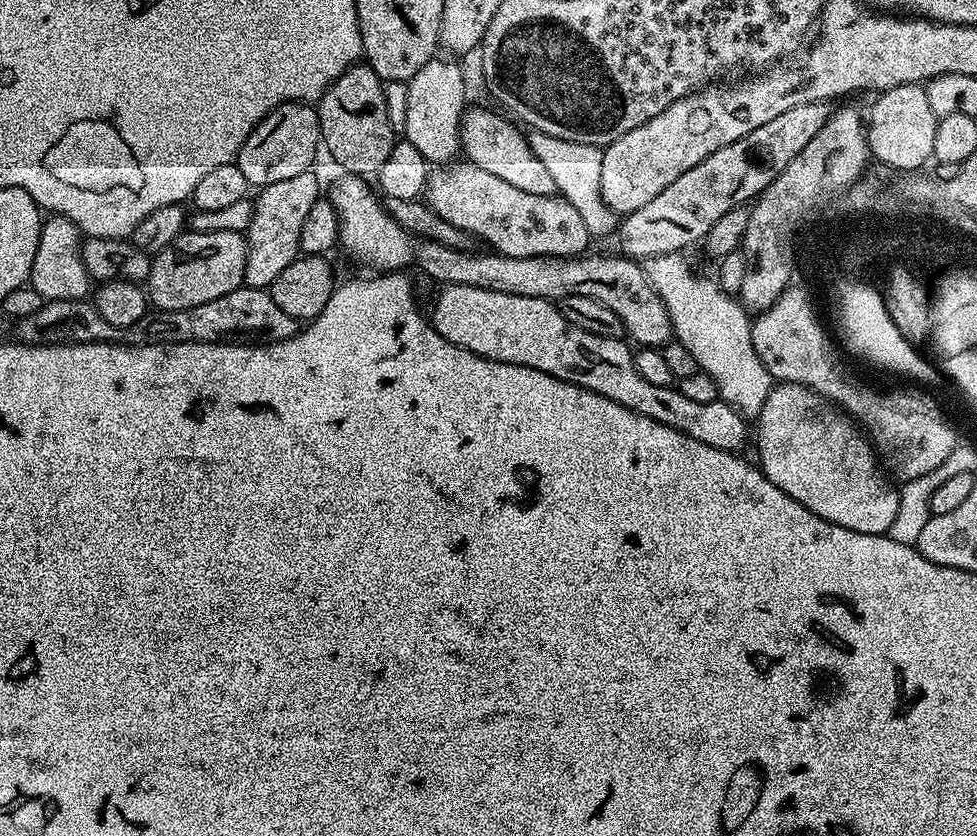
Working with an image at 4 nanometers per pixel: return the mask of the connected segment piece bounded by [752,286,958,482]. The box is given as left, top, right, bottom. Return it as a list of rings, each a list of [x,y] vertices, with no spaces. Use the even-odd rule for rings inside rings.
[[[795,286],[785,288],[768,309],[755,313],[752,320],[754,350],[773,381],[810,388],[847,413],[866,433],[883,467],[897,481],[922,478],[922,474],[930,474],[930,470],[942,466],[942,461],[950,458],[950,450],[954,450],[958,436],[940,413],[935,398],[927,396],[920,386],[888,388],[883,392],[880,388],[863,384],[848,369],[849,361],[841,355],[833,337],[829,336],[824,333],[812,309],[807,290]]]

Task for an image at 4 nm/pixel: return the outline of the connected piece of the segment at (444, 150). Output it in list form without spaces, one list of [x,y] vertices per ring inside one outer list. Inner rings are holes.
[[[433,58],[414,74],[412,80],[407,81],[406,94],[406,122],[402,129],[403,139],[409,140],[433,165],[444,166],[455,161],[461,155],[460,119],[464,116],[466,101],[464,101],[464,72],[452,60]]]

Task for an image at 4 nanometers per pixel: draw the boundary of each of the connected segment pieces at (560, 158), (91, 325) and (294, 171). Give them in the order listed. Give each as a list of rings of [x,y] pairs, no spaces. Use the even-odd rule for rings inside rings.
[[[537,131],[531,133],[530,143],[532,153],[538,158],[538,162],[546,165],[546,170],[550,170],[557,193],[568,200],[570,206],[574,206],[574,210],[578,210],[582,222],[586,222],[586,230],[589,234],[615,233],[618,227],[617,213],[610,211],[605,206],[603,198],[600,197],[604,148],[582,142],[566,142],[562,138],[554,138],[550,134]]]
[[[242,286],[238,290],[230,290],[230,294],[222,294],[222,298],[214,298],[214,302],[202,302],[202,306],[190,306],[190,310],[170,310],[169,312],[153,311],[143,320],[134,322],[134,326],[119,328],[110,326],[106,318],[97,310],[95,303],[82,300],[50,300],[34,314],[26,314],[26,318],[15,321],[14,327],[21,341],[26,344],[226,344],[229,342],[247,342],[249,344],[273,344],[279,340],[289,340],[298,330],[298,321],[286,314],[274,302],[268,290]]]
[[[289,100],[287,104],[279,104],[274,110],[270,110],[270,114],[266,114],[266,118],[262,118],[262,122],[254,126],[250,138],[246,138],[234,162],[238,170],[242,170],[249,186],[262,189],[268,184],[282,182],[285,178],[295,178],[297,174],[309,171],[316,160],[316,151],[321,151],[321,148],[319,111],[311,103]]]

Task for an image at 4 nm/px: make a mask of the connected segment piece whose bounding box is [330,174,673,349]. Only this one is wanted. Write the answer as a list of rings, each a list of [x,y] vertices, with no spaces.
[[[351,174],[341,177],[341,180],[333,182],[330,193],[332,205],[338,214],[338,244],[354,259],[369,264],[372,270],[398,272],[407,269],[407,264],[417,260],[424,267],[425,274],[430,279],[437,280],[437,285],[440,286],[478,286],[478,290],[494,290],[502,294],[518,294],[526,298],[542,298],[553,302],[558,302],[570,294],[582,294],[582,298],[594,298],[594,302],[602,302],[602,306],[614,310],[624,327],[624,336],[633,345],[663,349],[664,345],[673,339],[672,323],[666,306],[650,286],[643,267],[635,260],[629,260],[628,257],[619,254],[582,254],[577,258],[549,258],[501,256],[492,250],[454,250],[433,240],[417,239],[398,222],[394,222],[394,218],[384,209],[381,197],[365,177]]]

